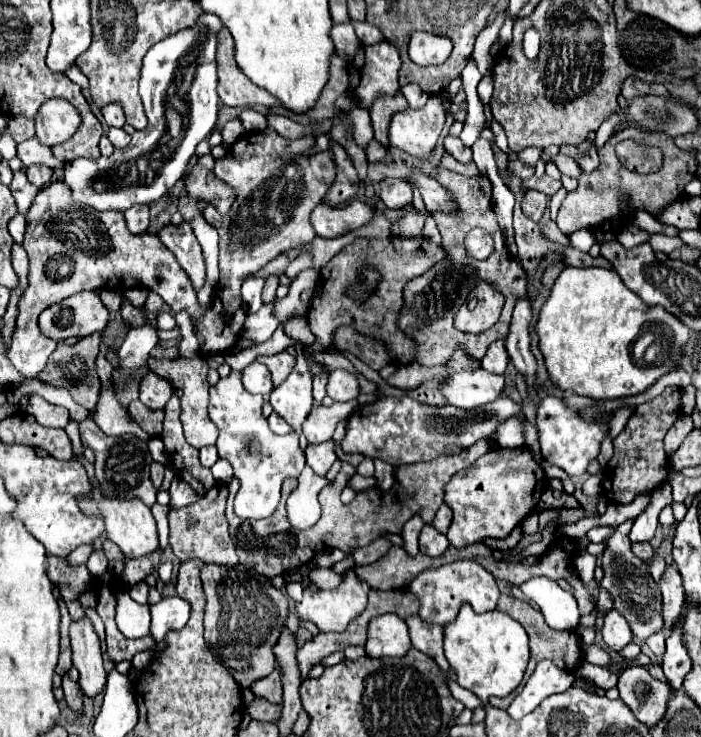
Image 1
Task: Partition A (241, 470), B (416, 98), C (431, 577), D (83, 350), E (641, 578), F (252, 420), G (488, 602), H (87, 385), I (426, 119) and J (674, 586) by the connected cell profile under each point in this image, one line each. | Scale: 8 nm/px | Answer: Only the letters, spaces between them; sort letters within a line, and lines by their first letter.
A F
B
C G
D H
E
I
J

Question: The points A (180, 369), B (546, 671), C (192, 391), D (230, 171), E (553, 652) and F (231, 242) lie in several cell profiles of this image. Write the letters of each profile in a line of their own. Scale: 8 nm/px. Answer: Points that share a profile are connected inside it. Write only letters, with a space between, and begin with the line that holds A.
A C
B
D F
E

